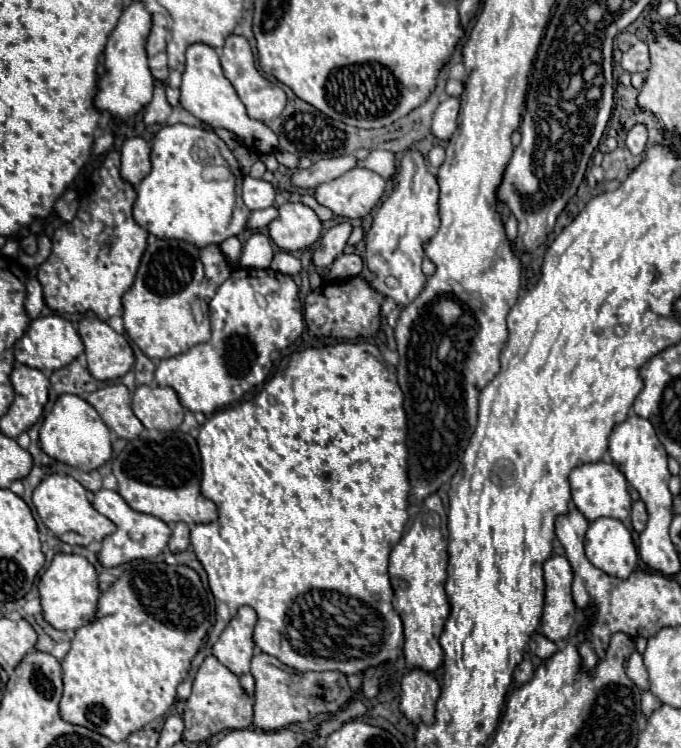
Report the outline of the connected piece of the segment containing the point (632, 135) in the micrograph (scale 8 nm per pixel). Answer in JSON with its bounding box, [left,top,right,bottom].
[625,125,647,155]

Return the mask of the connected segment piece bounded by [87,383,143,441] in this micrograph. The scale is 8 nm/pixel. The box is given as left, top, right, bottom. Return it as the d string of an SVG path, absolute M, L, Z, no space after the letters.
M123 383L105 385L89 393L87 401L97 409L103 423L123 439L135 439L141 435L143 425L131 411L131 395Z

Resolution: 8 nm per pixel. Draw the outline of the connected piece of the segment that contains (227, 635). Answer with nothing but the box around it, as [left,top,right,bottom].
[213,607,257,675]

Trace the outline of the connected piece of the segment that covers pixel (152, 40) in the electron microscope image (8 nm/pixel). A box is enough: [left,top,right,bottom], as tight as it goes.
[147,13,167,57]

